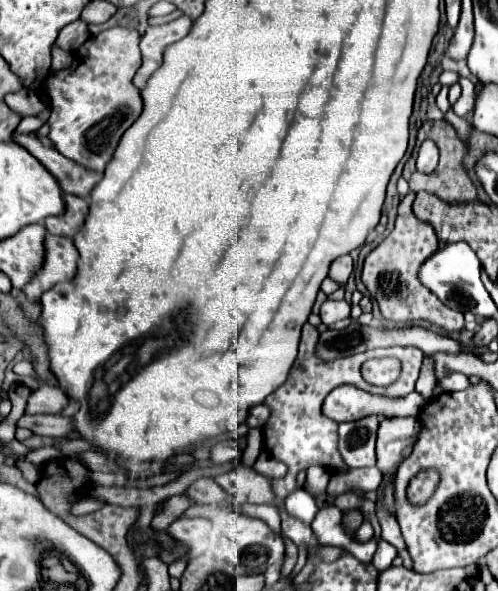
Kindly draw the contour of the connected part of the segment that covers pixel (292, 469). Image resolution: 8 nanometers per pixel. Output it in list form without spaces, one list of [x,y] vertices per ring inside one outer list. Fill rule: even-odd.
[[[310,323],[302,327],[302,339],[300,339],[300,349],[298,357],[288,373],[286,383],[282,383],[272,395],[266,397],[264,405],[270,409],[270,417],[264,425],[264,437],[266,437],[266,449],[276,457],[278,461],[288,465],[288,473],[284,479],[270,479],[272,481],[272,491],[274,491],[274,501],[272,505],[280,509],[284,499],[298,489],[298,473],[308,469],[310,465],[322,465],[332,471],[344,471],[344,463],[340,461],[338,453],[338,427],[332,423],[324,413],[320,413],[324,397],[340,385],[352,383],[360,389],[366,389],[370,393],[380,393],[386,395],[386,387],[376,387],[370,385],[362,379],[360,367],[364,361],[372,357],[396,357],[402,367],[418,367],[418,359],[424,359],[424,353],[420,353],[416,347],[388,347],[388,349],[374,349],[374,351],[364,351],[352,357],[342,357],[340,361],[318,361],[314,347],[316,347],[316,337],[318,331]]]

